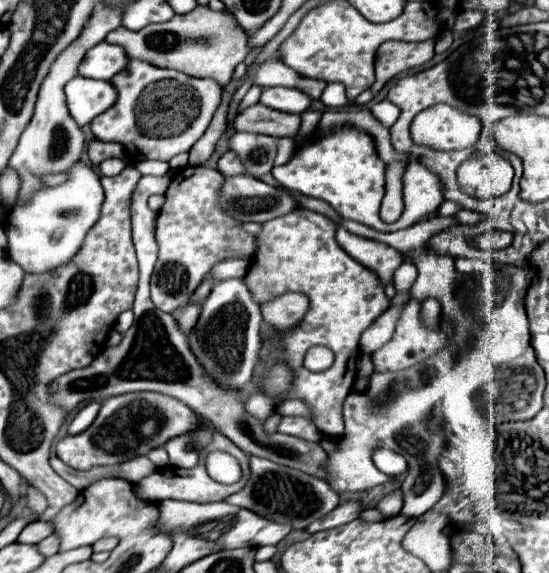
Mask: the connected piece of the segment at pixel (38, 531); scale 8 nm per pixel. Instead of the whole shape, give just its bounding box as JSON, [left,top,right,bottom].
[17,520,54,545]

